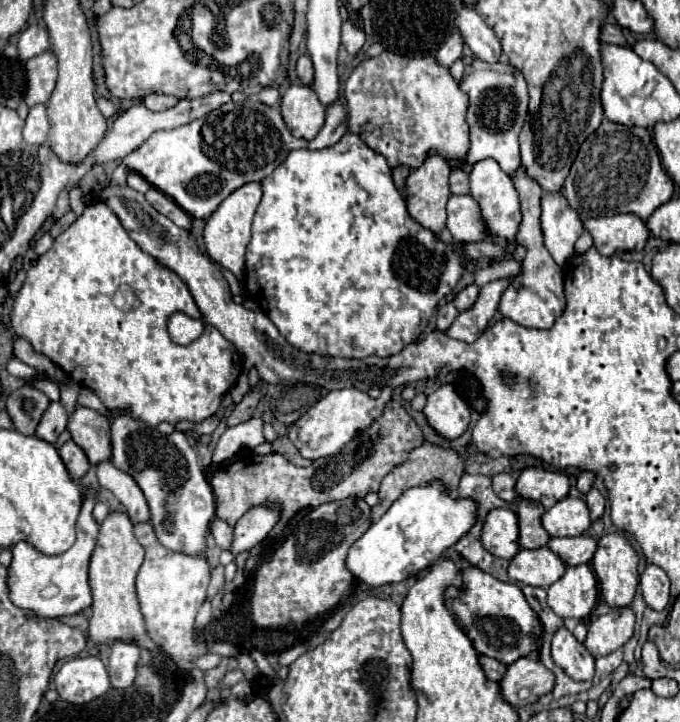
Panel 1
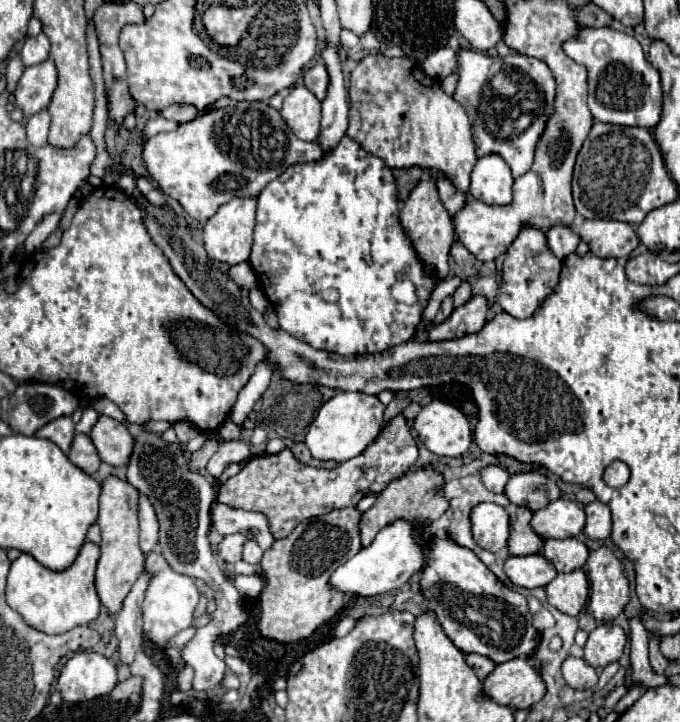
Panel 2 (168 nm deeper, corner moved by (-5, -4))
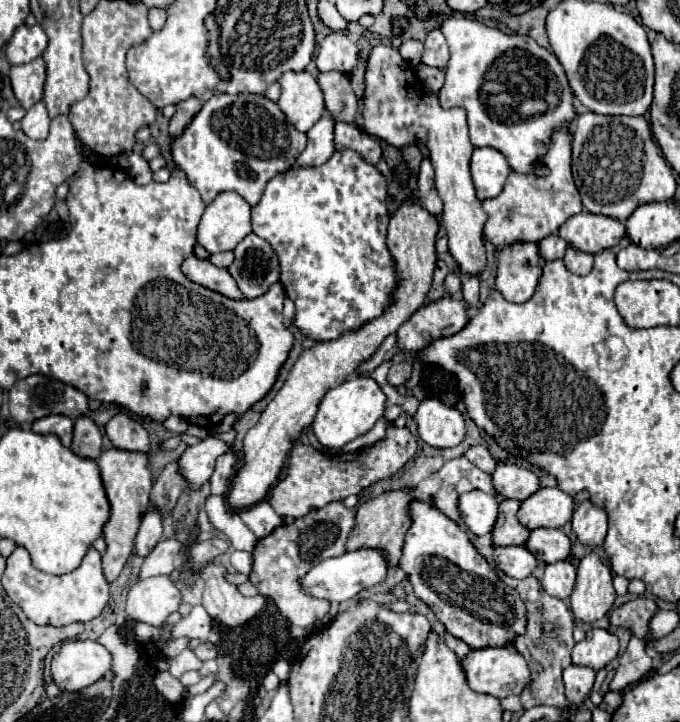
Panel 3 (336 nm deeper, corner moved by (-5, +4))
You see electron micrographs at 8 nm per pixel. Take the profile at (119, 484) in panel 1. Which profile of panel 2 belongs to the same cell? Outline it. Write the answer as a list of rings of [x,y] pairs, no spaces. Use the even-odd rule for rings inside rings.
[[[140,495],[140,549],[150,553],[158,545],[158,519],[154,507],[148,503],[148,497]]]

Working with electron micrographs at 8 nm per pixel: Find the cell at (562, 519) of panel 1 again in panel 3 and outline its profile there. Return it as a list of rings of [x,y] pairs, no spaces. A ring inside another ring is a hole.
[[[558,487],[554,489],[540,489],[532,499],[522,501],[522,507],[518,511],[518,519],[522,525],[528,529],[538,529],[538,527],[562,527],[572,519],[574,513],[574,499],[560,491]]]

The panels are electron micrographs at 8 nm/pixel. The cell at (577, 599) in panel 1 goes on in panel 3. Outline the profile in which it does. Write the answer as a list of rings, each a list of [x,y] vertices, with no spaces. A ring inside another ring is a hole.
[[[558,561],[558,563],[546,565],[544,577],[540,583],[548,595],[568,601],[576,583],[576,567],[572,565],[572,561]]]

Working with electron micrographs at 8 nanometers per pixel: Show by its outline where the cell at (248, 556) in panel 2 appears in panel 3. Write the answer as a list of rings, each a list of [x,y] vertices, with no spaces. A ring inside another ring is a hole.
[[[210,495],[206,499],[206,513],[210,517],[210,523],[230,539],[234,549],[240,549],[240,551],[252,551],[254,549],[256,537],[240,521],[238,513],[232,511],[232,507],[226,503],[224,497]]]

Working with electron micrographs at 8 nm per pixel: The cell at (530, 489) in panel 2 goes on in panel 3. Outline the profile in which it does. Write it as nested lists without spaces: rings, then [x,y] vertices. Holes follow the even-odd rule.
[[[498,463],[492,473],[492,481],[500,495],[518,501],[532,497],[540,489],[540,479],[536,473],[512,463]]]

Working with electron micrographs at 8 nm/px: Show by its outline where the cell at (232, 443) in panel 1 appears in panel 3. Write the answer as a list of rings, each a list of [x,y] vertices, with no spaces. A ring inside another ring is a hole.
[[[200,437],[200,443],[196,447],[188,447],[180,457],[180,469],[190,487],[202,487],[202,483],[208,481],[212,475],[216,459],[228,451],[228,443],[216,437]]]

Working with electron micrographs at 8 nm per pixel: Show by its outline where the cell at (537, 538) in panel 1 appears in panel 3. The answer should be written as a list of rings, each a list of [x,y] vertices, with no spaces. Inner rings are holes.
[[[504,499],[500,503],[498,521],[496,521],[496,527],[492,529],[492,541],[496,547],[498,545],[524,545],[528,541],[530,529],[518,521],[520,505],[522,503],[516,499]]]

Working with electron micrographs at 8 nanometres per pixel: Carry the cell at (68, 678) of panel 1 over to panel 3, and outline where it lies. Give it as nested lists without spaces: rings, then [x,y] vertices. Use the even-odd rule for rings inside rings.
[[[68,641],[52,659],[52,679],[62,691],[78,693],[112,669],[112,655],[98,641]]]

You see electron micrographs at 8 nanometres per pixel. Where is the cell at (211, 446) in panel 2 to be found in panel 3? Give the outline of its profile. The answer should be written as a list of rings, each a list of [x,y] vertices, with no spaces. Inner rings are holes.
[[[178,459],[168,463],[162,471],[162,475],[158,477],[158,481],[152,487],[152,505],[158,507],[162,511],[164,517],[168,517],[182,493],[186,485],[186,479],[180,473],[180,465]]]

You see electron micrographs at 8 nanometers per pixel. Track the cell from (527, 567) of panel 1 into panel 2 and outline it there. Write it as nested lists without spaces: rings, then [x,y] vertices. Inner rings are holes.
[[[540,553],[526,557],[508,557],[504,563],[504,573],[514,585],[526,589],[546,587],[556,577],[556,569]]]

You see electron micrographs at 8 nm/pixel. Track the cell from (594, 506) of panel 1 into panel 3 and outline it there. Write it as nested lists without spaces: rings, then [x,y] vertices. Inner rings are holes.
[[[582,501],[572,515],[572,531],[578,541],[590,547],[600,545],[608,531],[608,513],[592,501]]]

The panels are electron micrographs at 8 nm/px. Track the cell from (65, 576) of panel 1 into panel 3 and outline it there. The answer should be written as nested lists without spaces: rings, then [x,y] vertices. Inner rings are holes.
[[[16,547],[16,551],[8,557],[6,571],[2,577],[2,587],[8,597],[24,611],[24,615],[36,625],[70,625],[74,621],[90,621],[98,617],[108,603],[108,583],[102,575],[102,555],[90,547],[80,563],[80,567],[66,575],[48,575],[38,571],[32,565],[30,553],[24,547]]]

